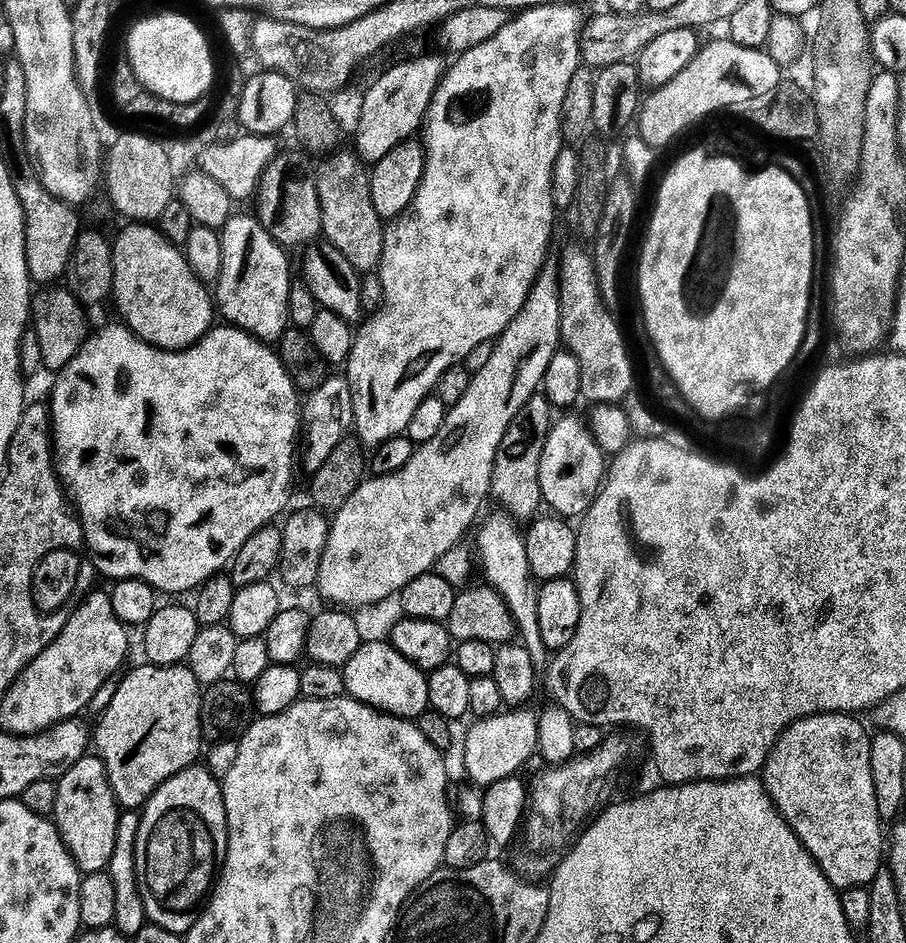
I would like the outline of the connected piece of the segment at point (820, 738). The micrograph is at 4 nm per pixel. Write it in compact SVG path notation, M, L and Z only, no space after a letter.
M829 714L826 716L808 716L804 720L794 722L780 735L775 746L772 747L771 754L768 755L768 762L762 769L762 779L764 788L768 791L768 797L776 803L776 809L783 816L785 822L794 830L794 834L804 843L804 848L816 859L816 865L826 874L826 878L831 882L832 887L837 890L844 888L860 888L871 885L876 879L877 873L882 870L882 865L886 860L886 830L884 832L880 815L878 814L878 798L874 794L874 774L870 774L870 746L872 736L862 725L857 717L852 714Z

